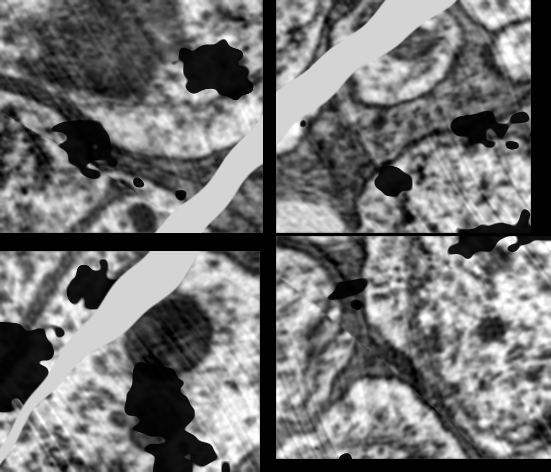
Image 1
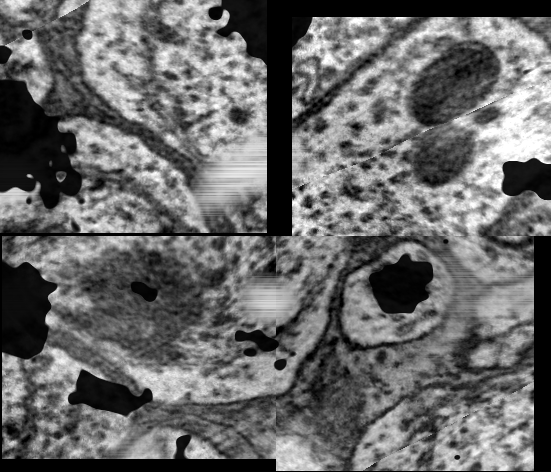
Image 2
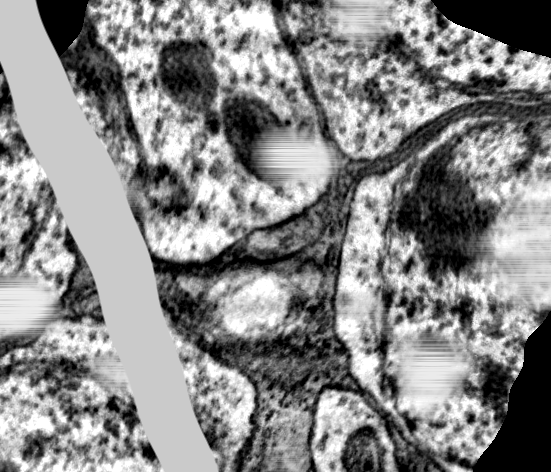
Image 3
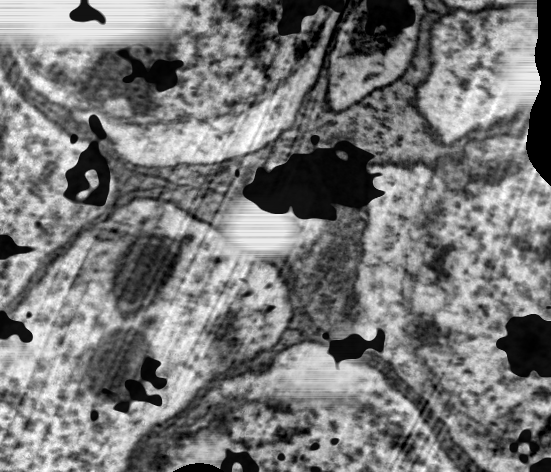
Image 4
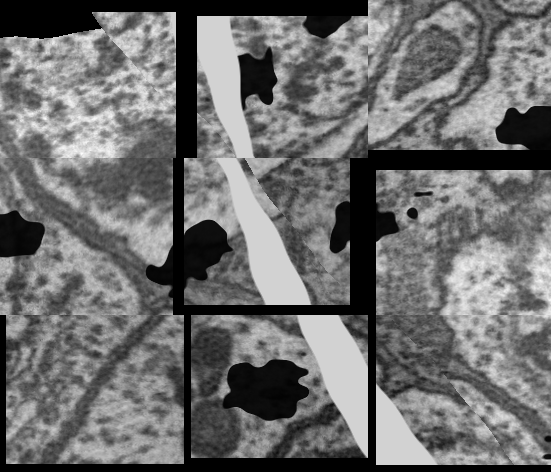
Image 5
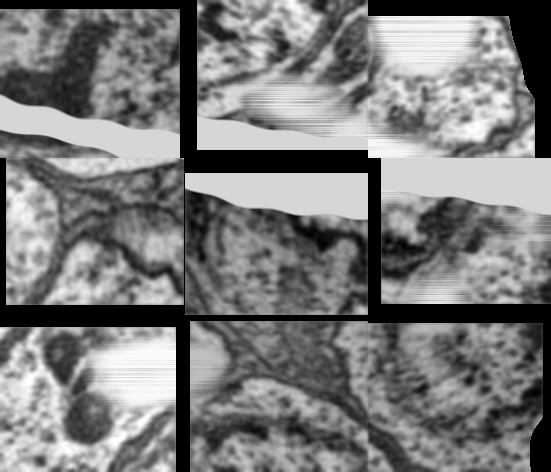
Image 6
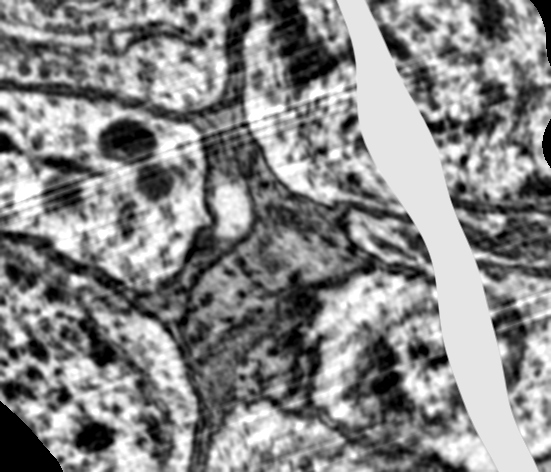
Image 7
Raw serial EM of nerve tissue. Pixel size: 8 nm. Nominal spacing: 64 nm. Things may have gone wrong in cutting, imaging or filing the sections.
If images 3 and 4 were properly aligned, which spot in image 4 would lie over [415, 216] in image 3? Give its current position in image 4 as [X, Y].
[145, 93]

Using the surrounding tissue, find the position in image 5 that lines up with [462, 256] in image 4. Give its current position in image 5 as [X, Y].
[545, 279]

